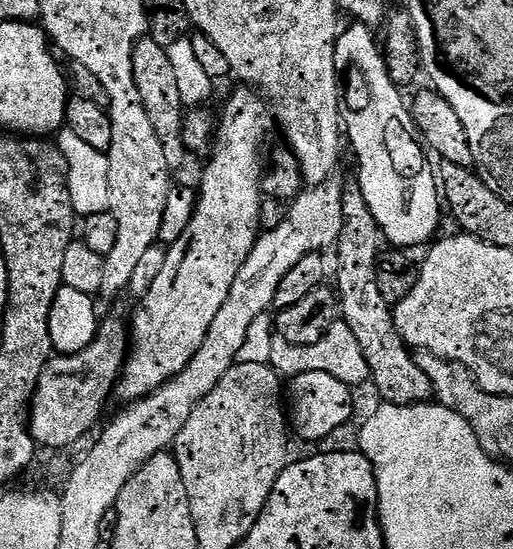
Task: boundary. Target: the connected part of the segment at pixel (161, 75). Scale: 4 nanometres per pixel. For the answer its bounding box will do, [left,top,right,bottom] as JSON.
[133,37,193,173]

